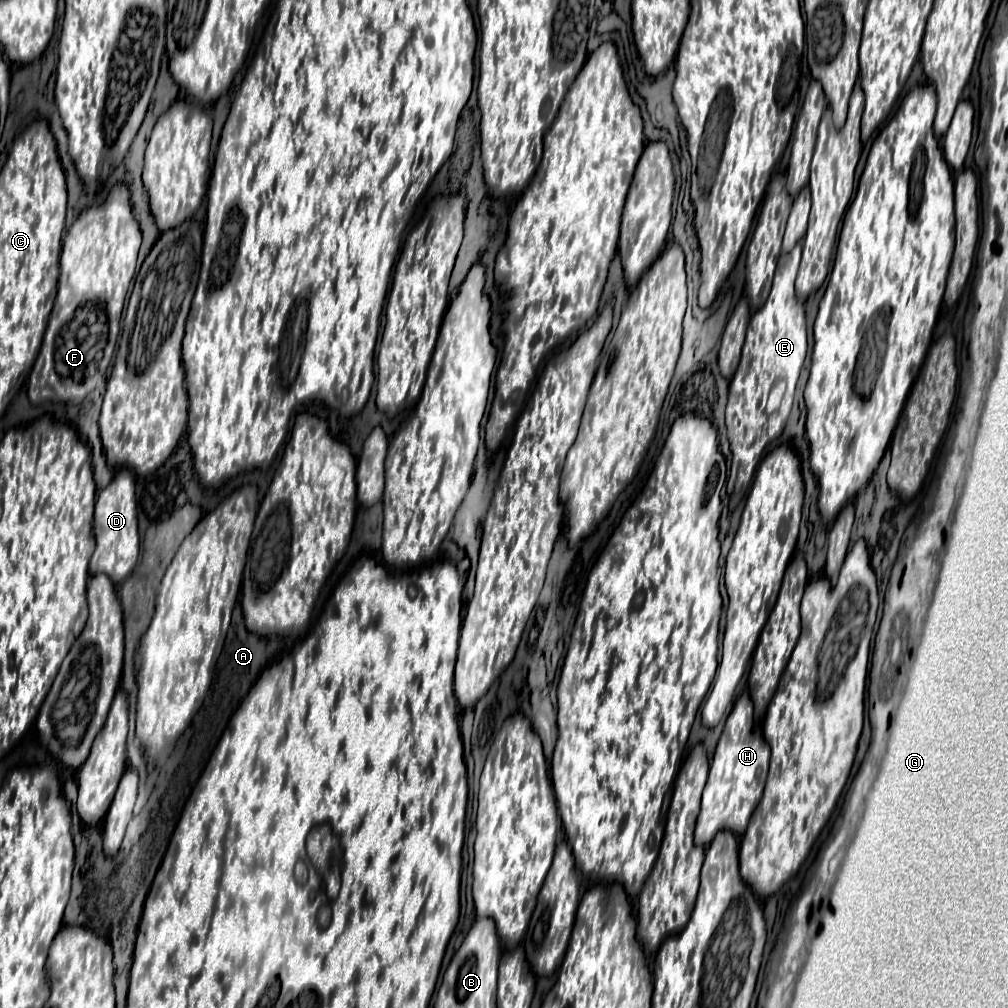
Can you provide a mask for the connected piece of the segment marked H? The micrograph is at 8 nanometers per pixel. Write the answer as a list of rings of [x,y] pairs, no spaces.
[[[745,691],[733,705],[725,721],[721,739],[715,747],[715,755],[711,759],[709,779],[703,791],[701,813],[697,817],[697,829],[695,829],[697,845],[709,845],[711,837],[715,837],[719,829],[731,829],[737,835],[745,833],[749,817],[761,799],[767,779],[767,767],[769,767],[769,745],[763,741],[755,725],[753,705],[749,693]]]

